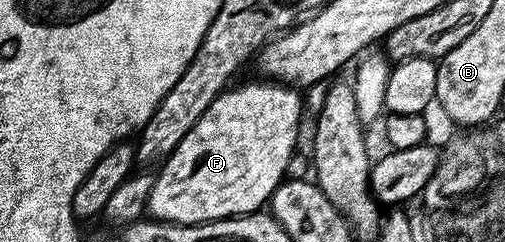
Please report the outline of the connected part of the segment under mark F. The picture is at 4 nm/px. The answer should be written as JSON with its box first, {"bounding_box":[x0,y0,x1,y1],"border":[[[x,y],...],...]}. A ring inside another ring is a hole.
{"bounding_box":[146,80,302,226],"border":[[[273,80],[258,81],[262,82],[246,82],[243,86],[223,90],[216,100],[212,100],[204,116],[192,124],[192,132],[188,132],[161,163],[146,205],[151,219],[197,226],[203,222],[217,222],[219,218],[256,214],[269,203],[274,189],[288,174],[286,169],[290,166],[290,157],[298,142],[298,125],[302,122],[302,98],[298,95],[301,93],[289,85]]]}

